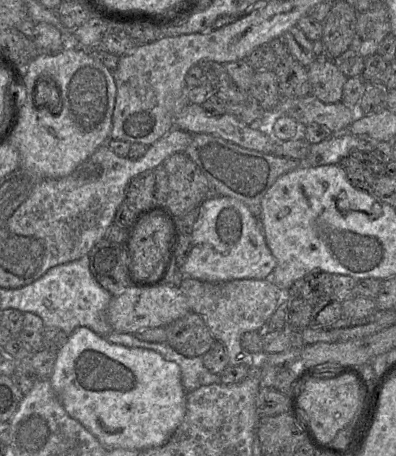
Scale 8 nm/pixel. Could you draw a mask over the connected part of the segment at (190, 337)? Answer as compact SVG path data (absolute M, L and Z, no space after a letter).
M194 312L170 323L165 330L166 343L185 357L202 357L215 343L202 317Z

